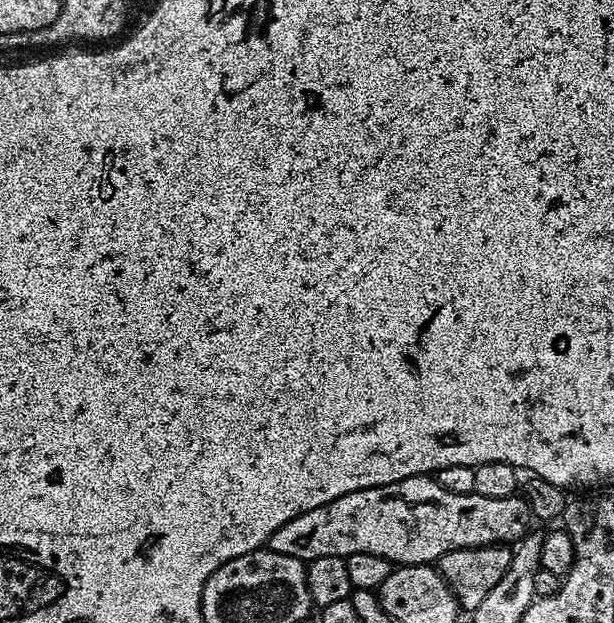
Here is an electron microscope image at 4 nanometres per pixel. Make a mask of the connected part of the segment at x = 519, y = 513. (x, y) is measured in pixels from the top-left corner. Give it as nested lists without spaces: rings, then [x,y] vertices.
[[[416,475],[391,485],[347,493],[327,505],[319,505],[319,509],[311,509],[287,521],[287,525],[275,529],[267,547],[270,551],[302,561],[332,555],[344,557],[351,553],[375,553],[375,557],[383,557],[393,565],[433,565],[447,553],[459,549],[516,544],[530,530],[529,521],[529,506],[520,494],[511,497],[483,497],[447,493],[447,489],[440,487],[436,478]]]

